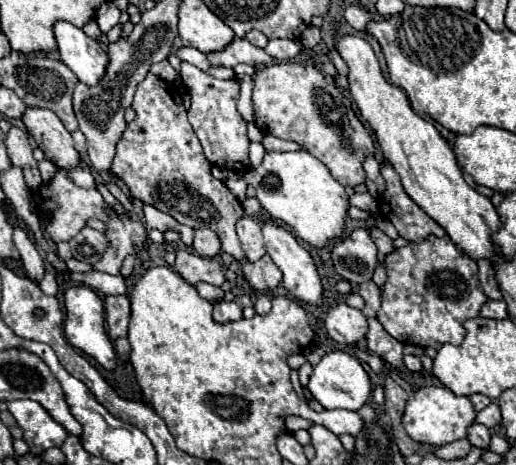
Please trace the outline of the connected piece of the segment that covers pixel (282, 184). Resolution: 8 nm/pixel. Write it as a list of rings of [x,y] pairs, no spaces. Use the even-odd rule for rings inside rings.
[[[269,151],[265,153],[263,163],[259,167],[247,171],[242,177],[228,178],[225,184],[240,202],[246,198],[246,187],[255,187],[255,197],[259,199],[263,209],[267,209],[273,219],[279,219],[289,225],[295,235],[311,247],[321,249],[345,231],[349,195],[345,193],[345,187],[331,177],[329,169],[307,151]]]

